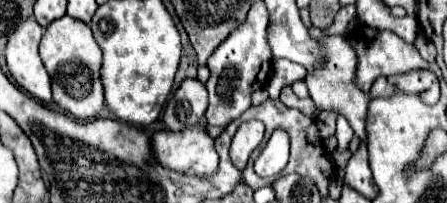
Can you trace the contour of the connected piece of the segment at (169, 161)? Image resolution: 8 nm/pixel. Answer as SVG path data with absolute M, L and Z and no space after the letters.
M207 125L187 127L183 131L167 131L167 129L157 131L151 137L151 145L153 145L155 159L167 169L175 169L187 175L207 175L217 171L219 155L215 151L215 139L207 133Z

